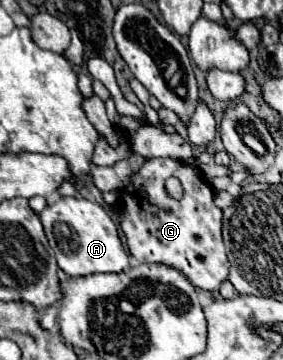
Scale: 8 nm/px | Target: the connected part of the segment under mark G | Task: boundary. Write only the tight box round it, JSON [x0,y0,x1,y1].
[117,159,229,291]

